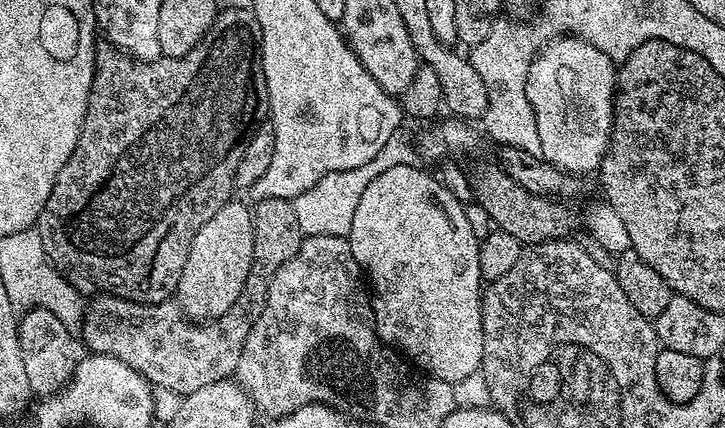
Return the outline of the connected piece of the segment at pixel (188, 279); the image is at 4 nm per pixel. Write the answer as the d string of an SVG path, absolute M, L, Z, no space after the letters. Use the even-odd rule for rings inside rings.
M217 218L202 225L202 230L198 230L198 234L194 234L194 242L190 242L190 254L186 254L186 266L182 266L182 278L178 278L178 286L174 293L175 303L180 303L180 308L192 320L220 320L236 303L240 300L240 295L244 292L244 283L251 277L254 272L254 261L252 258L252 220L224 220L225 218Z

